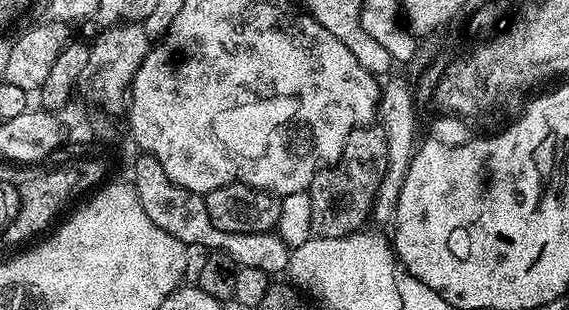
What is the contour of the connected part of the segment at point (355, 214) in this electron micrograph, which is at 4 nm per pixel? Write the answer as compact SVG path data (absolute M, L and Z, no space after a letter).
M380 126L352 130L344 142L342 156L334 164L318 171L309 186L312 202L312 233L320 238L350 236L363 227L371 215L374 196L382 181L388 158L386 131Z

